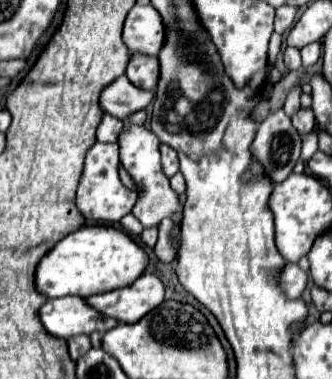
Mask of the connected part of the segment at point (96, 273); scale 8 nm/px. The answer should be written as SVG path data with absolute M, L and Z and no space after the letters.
M89 225L69 233L41 259L41 265L37 265L35 271L35 287L47 299L65 295L91 297L95 293L127 287L145 271L145 267L145 251L123 231L105 225Z

